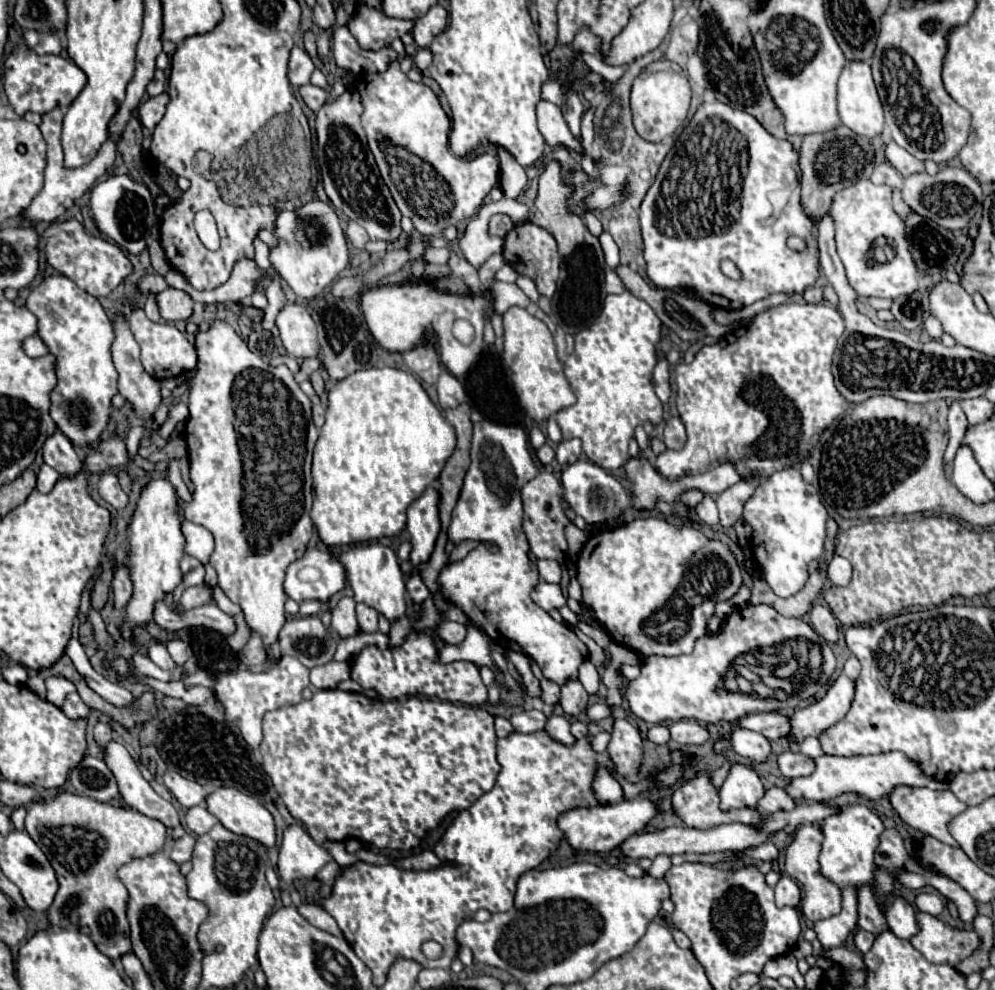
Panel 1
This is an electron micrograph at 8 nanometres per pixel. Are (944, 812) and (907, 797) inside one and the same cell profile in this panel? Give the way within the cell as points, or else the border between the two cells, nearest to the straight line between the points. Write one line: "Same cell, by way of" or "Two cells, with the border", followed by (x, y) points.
Same cell, by way of (927, 809)

